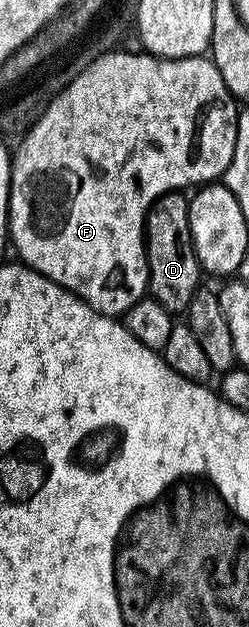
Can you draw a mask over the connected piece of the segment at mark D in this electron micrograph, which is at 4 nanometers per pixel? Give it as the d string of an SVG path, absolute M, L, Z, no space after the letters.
M183 190L167 191L159 195L148 210L144 224L144 238L148 252L148 291L167 311L187 312L194 293L202 286L202 268L194 253L194 241L190 233L189 196Z

